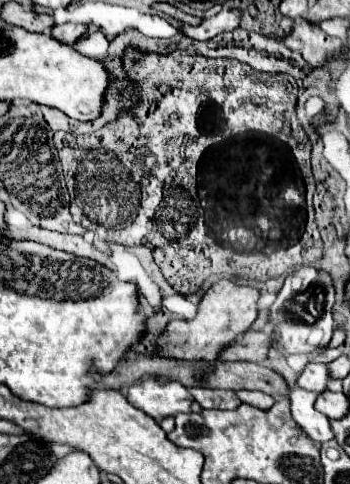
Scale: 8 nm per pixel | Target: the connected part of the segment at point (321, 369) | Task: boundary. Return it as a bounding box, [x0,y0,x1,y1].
[298,364,330,394]

